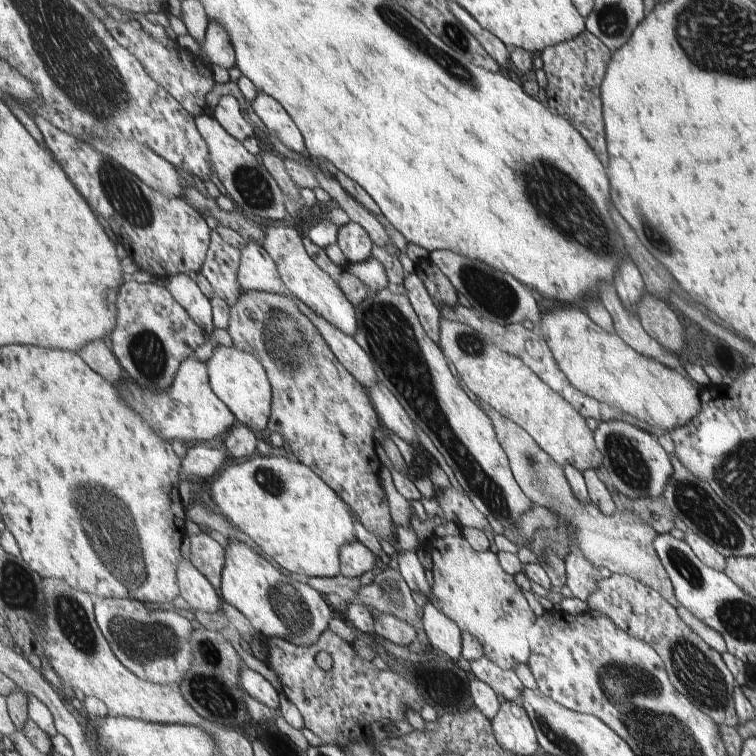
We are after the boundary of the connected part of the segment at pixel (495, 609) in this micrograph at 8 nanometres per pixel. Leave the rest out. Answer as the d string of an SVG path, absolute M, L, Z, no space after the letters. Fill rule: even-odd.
M413 512L411 515L409 530L401 528L401 542L403 548L415 548L415 550L425 550L429 552L432 559L432 594L436 601L435 606L446 614L455 624L459 626L462 634L469 632L472 634L484 648L484 654L491 660L496 662L499 668L503 670L515 670L515 666L519 664L529 664L531 658L531 630L536 624L538 616L531 610L523 590L519 588L519 584L515 582L515 576L507 574L501 564L497 553L487 551L473 550L473 546L469 544L469 538L464 538L463 535L438 537L432 530L432 525L427 520L421 521L417 515L419 512Z

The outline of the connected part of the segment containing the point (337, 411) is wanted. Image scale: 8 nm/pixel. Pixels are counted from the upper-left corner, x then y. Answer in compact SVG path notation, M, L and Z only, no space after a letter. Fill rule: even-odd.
M245 291L241 300L231 307L228 334L239 350L253 354L265 366L272 383L274 401L268 429L277 432L294 456L322 478L338 496L352 508L355 517L375 538L396 547L395 526L387 504L387 492L379 476L385 464L384 456L375 438L377 430L384 429L367 387L337 358L329 342L317 330L311 318L301 310L293 295L267 291Z

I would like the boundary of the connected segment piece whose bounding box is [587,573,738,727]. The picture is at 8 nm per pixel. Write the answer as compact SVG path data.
M612 573L608 579L599 579L597 590L587 604L599 614L609 615L629 636L653 646L663 658L673 686L709 715L713 722L722 726L737 726L738 718L733 704L736 682L733 676L721 660L720 654L685 624L673 603L636 578Z

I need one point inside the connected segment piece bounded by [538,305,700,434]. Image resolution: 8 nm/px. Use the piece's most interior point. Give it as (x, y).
(601, 364)

